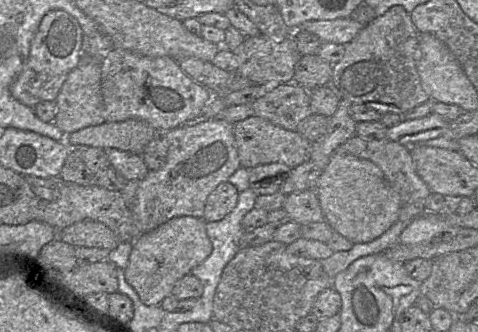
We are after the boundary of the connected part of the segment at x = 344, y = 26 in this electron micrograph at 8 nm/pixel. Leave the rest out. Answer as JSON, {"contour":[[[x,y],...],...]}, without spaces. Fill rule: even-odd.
{"contour":[[[348,17],[335,20],[307,21],[300,28],[315,34],[323,43],[345,45],[353,40],[363,27],[364,25]]]}

